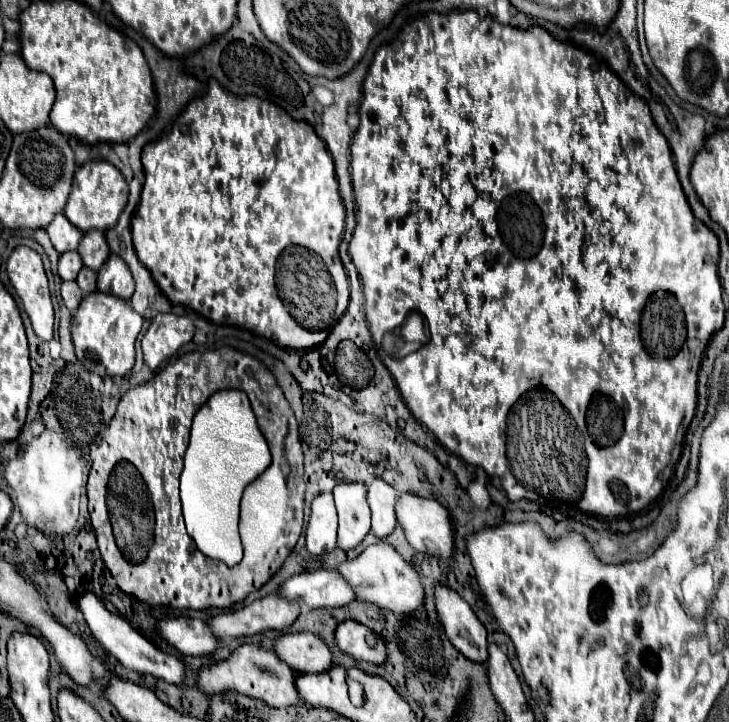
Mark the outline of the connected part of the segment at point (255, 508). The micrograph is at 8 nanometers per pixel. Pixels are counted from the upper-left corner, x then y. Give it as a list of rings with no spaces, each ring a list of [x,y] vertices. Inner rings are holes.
[[[216,349],[216,351],[208,351],[208,353],[188,353],[184,357],[180,357],[178,361],[170,363],[166,369],[162,369],[156,377],[152,377],[148,383],[138,385],[130,391],[126,391],[126,395],[122,397],[118,411],[112,419],[112,423],[108,425],[100,445],[96,447],[96,451],[92,453],[92,469],[88,475],[88,509],[90,509],[90,519],[92,519],[92,529],[98,537],[98,549],[102,553],[102,559],[106,563],[106,567],[110,569],[110,573],[114,575],[114,579],[118,581],[118,587],[130,595],[134,595],[136,599],[156,607],[156,605],[166,605],[166,607],[174,607],[174,609],[210,609],[210,607],[230,607],[242,599],[246,599],[252,591],[258,591],[288,559],[288,555],[292,553],[292,549],[296,547],[296,541],[302,533],[302,523],[304,523],[304,453],[302,453],[302,441],[300,441],[300,433],[298,433],[298,423],[296,417],[282,393],[282,389],[278,387],[274,375],[266,369],[264,363],[260,363],[256,357],[236,351],[236,349]],[[220,389],[242,389],[248,393],[250,403],[254,405],[254,413],[258,413],[258,425],[264,433],[264,437],[268,439],[270,445],[270,453],[272,453],[272,465],[256,479],[252,481],[246,489],[244,489],[244,497],[242,497],[242,507],[240,507],[240,525],[242,525],[242,547],[244,547],[244,561],[238,567],[226,567],[214,559],[206,559],[198,547],[194,545],[194,541],[188,537],[186,527],[184,527],[184,517],[182,517],[182,509],[180,509],[180,497],[178,497],[178,481],[180,481],[180,473],[182,473],[182,465],[184,465],[184,451],[188,447],[188,435],[190,435],[190,425],[192,425],[192,417],[196,415],[196,411],[206,403],[206,399],[220,391]]]

